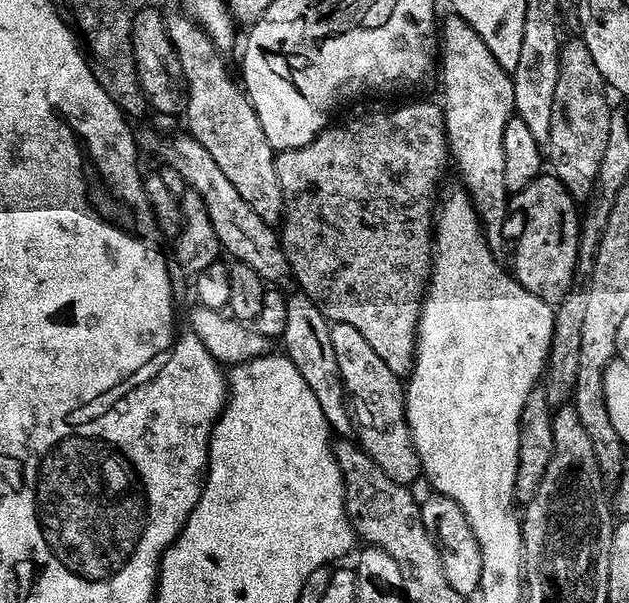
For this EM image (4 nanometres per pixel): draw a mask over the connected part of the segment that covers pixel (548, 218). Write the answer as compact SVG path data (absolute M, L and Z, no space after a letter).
M541 173L529 185L525 185L523 191L516 191L513 195L513 203L523 207L527 214L527 220L523 223L523 232L519 235L519 244L515 247L515 271L514 278L519 280L519 284L525 287L529 293L541 297L541 301L552 305L559 304L571 289L575 278L575 265L578 255L578 239L580 226L580 212L576 209L576 200L571 198L570 193L565 189L565 185L553 173Z

